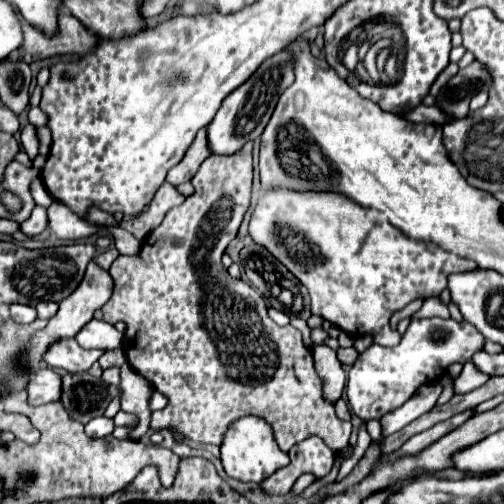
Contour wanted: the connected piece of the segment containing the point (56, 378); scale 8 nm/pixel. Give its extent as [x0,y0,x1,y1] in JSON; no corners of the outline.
[26,368,60,406]

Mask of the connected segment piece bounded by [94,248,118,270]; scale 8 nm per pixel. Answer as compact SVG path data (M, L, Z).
M114 248L114 250L106 250L106 252L102 252L102 254L98 254L94 260L96 260L96 264L100 266L100 268L104 268L104 270L108 270L110 268L110 264L114 262L118 258L118 250Z

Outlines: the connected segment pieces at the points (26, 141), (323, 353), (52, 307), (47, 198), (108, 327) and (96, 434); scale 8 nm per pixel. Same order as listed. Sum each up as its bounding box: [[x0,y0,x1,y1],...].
[[22,124,38,162],[314,346,346,404],[36,302,58,320],[32,180,52,208],[76,320,124,350],[86,416,114,438]]

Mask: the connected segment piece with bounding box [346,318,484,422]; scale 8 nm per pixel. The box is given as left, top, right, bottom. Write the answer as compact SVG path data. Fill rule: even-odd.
M414 318L408 330L402 334L402 340L394 348L382 348L372 344L364 350L350 368L346 394L352 412L364 422L376 418L402 406L422 384L436 382L450 364L466 364L476 352L484 348L484 336L472 328L468 322L456 322L452 318ZM436 332L442 332L440 338L434 338Z

